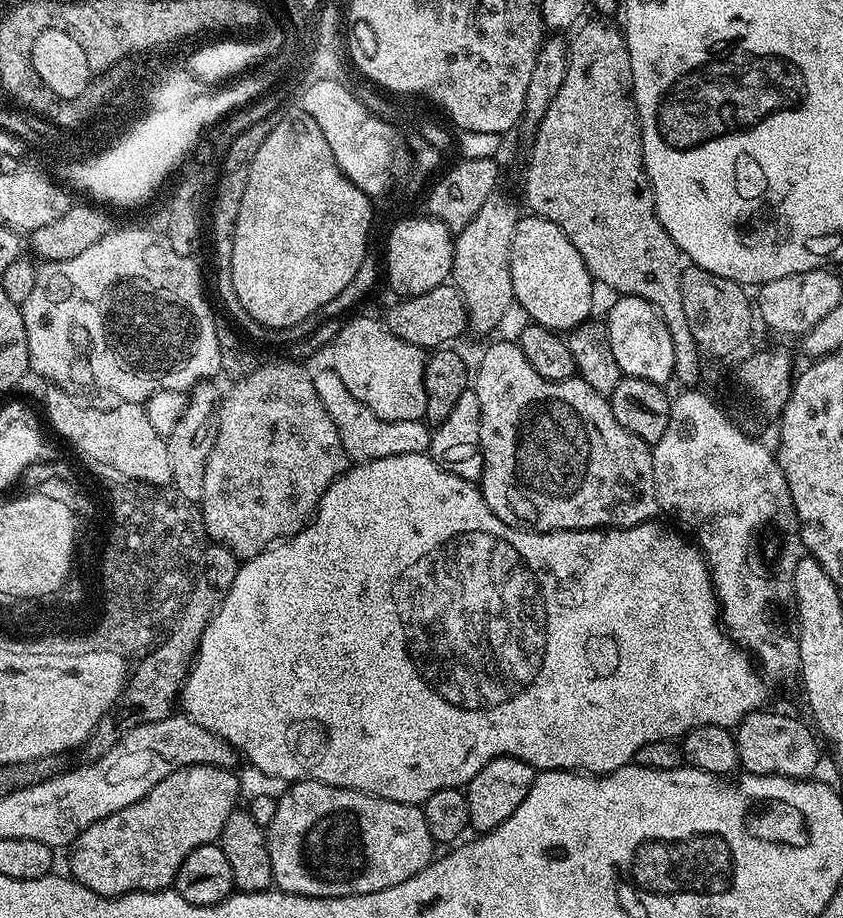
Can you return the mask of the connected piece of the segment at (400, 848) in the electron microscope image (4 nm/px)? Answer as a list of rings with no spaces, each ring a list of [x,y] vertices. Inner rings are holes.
[[[317,780],[295,781],[284,793],[279,793],[276,805],[278,810],[274,814],[274,822],[266,829],[268,838],[268,853],[270,854],[270,866],[272,867],[272,883],[279,891],[289,892],[295,896],[317,896],[318,898],[334,898],[335,896],[365,896],[374,894],[378,890],[386,890],[390,886],[398,886],[398,882],[406,882],[418,874],[427,864],[434,859],[434,841],[430,834],[430,826],[426,826],[424,809],[419,804],[407,804],[406,802],[394,802],[381,796],[371,796],[365,792],[356,792],[352,788],[339,788],[323,784]]]

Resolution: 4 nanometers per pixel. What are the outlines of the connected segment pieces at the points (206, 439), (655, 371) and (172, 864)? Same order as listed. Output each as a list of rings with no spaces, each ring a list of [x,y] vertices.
[[[201,382],[191,389],[188,405],[184,407],[182,418],[178,418],[178,426],[166,437],[170,450],[170,470],[172,471],[171,487],[175,488],[182,498],[199,502],[202,498],[202,486],[206,478],[206,462],[210,458],[210,450],[214,450],[214,442],[218,438],[218,422],[220,421],[220,405],[222,392],[212,382]]]
[[[620,296],[606,315],[606,323],[610,350],[614,350],[614,359],[624,376],[646,378],[646,382],[661,386],[673,379],[674,342],[670,338],[670,330],[666,330],[666,322],[653,304],[637,296]]]
[[[195,764],[174,770],[158,782],[141,800],[94,822],[71,845],[70,875],[82,886],[103,896],[125,896],[128,892],[162,892],[171,889],[186,858],[198,846],[215,844],[226,826],[226,818],[237,811],[240,780],[230,768],[215,768],[213,764]]]

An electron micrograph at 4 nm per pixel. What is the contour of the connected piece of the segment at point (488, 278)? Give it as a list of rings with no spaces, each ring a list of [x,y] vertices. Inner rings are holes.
[[[493,194],[483,203],[482,210],[470,218],[468,225],[455,233],[450,280],[464,299],[469,329],[480,336],[494,331],[503,322],[508,307],[513,307],[510,246],[514,242],[516,221],[521,215],[521,209],[516,209],[510,197]]]

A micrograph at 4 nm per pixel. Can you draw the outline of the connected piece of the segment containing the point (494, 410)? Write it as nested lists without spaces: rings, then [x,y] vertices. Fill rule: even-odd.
[[[512,339],[500,340],[485,350],[480,365],[477,368],[475,365],[474,368],[474,387],[478,394],[478,406],[482,410],[480,448],[484,451],[484,474],[478,481],[478,487],[486,506],[499,520],[525,530],[561,532],[575,528],[633,528],[657,519],[660,504],[656,501],[652,448],[642,438],[630,434],[630,430],[618,426],[618,418],[614,418],[614,410],[609,397],[598,394],[598,390],[594,390],[594,386],[590,386],[585,380],[579,378],[562,382],[542,378],[542,374],[538,374],[538,370],[534,370],[534,366],[530,366],[530,362],[526,362],[526,354],[522,354],[519,343]]]

